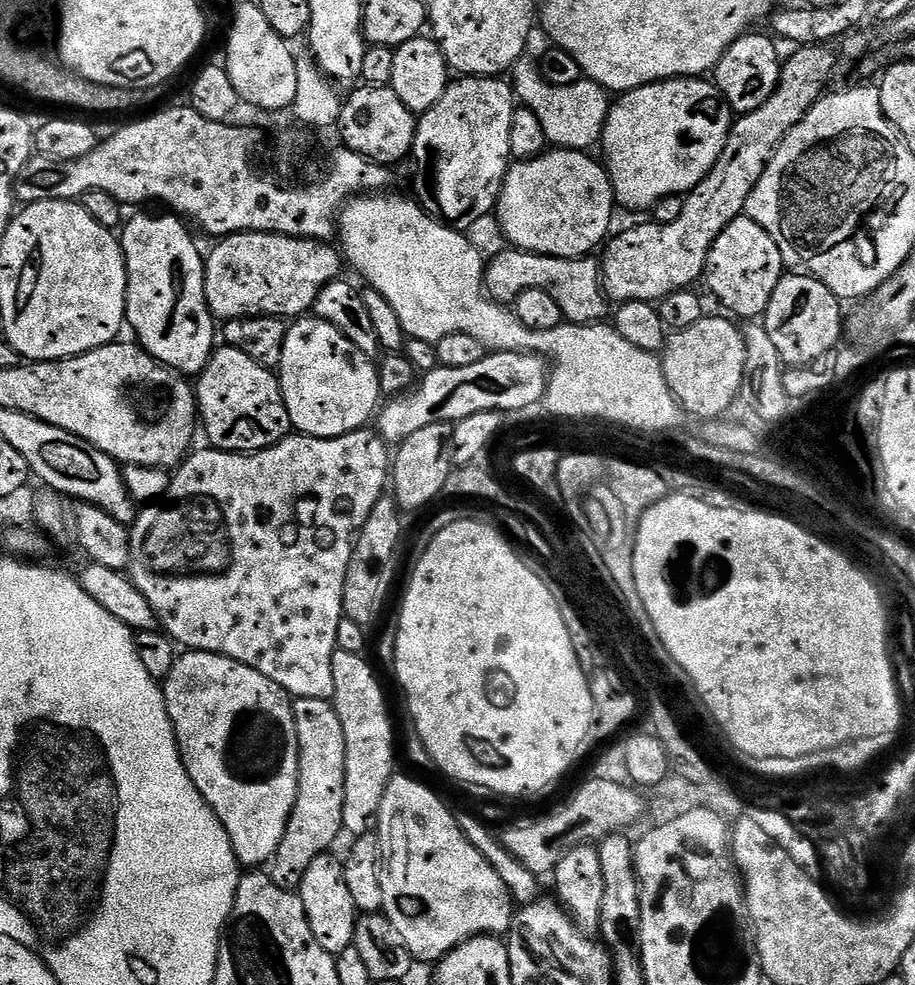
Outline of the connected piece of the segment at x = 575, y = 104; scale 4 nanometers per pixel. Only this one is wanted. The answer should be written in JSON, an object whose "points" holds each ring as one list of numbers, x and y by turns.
{"points":[[521,58,510,72,510,83,516,99,521,105,534,110,542,130,546,130,549,145,573,150,591,149,591,144,599,145,604,135,604,123,610,107,609,93,593,80,582,78,570,86,554,86,542,78,539,67,528,58]]}

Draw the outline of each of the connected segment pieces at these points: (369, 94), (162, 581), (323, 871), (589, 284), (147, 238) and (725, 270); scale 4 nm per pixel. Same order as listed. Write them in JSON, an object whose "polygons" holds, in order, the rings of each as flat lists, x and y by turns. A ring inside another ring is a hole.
{"polygons":[[[360,86,352,91,356,90,346,96,340,110,338,133,343,147,376,164,396,166,399,160,407,161,416,137,417,113,409,110,391,86]],[[375,431,348,432,334,438,318,438,303,434,290,434,273,448,261,452,221,452,204,446,201,452,193,451,184,463,175,469,172,485,162,502,145,507,131,525,132,563,130,579,134,587,150,602,159,627,171,636,177,645,198,652,213,652,242,662,258,674,266,674,270,682,284,689,289,697,305,700,318,698,331,701,334,694,332,659,337,649,338,626,344,615,344,583,350,566,352,546,361,526,370,518,370,510,385,495,390,480,390,448]],[[332,854,314,858,314,862,310,862,310,870,306,870,306,878,302,878,298,895,306,910,310,930,314,930,314,938,318,938,318,946,322,946,322,950,337,957,342,950,353,947,358,913,346,886,344,865,339,859,335,860]],[[509,247,487,261,484,270,484,287,498,304,511,305,526,290,546,290,558,307,562,309,565,321,570,324,594,324,605,319,610,301,602,291,598,279,598,264,592,258,563,260,533,252,521,252]],[[167,215,136,216,129,224,127,221,119,233,120,249,124,251,124,265,128,271,126,324,129,329,132,327,136,331,135,339,139,347,150,353,157,364,164,364,185,378,196,378,207,366,208,359,217,347,218,324,206,302,205,257,202,252,200,256,199,246,192,241,192,236,188,233,189,225,179,215]],[[742,214,730,222,722,234,718,234,708,255,702,280,708,283,709,290,720,299,721,306,733,312,733,317,760,318,768,309,770,298,785,272,784,259,774,238,770,238,770,234,766,234,758,222]]]}

